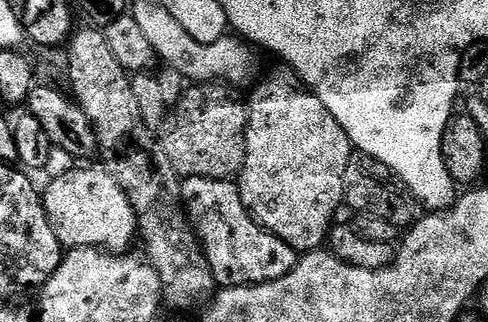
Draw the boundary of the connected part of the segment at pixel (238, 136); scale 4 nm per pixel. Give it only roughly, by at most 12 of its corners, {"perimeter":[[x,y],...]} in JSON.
{"perimeter":[[192,85],[162,124],[176,174],[231,180],[248,109]]}

